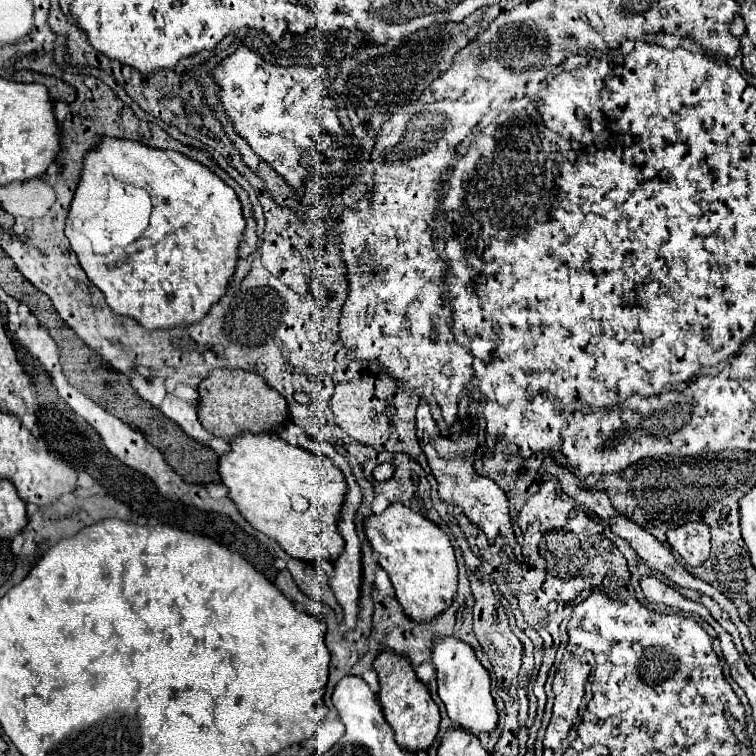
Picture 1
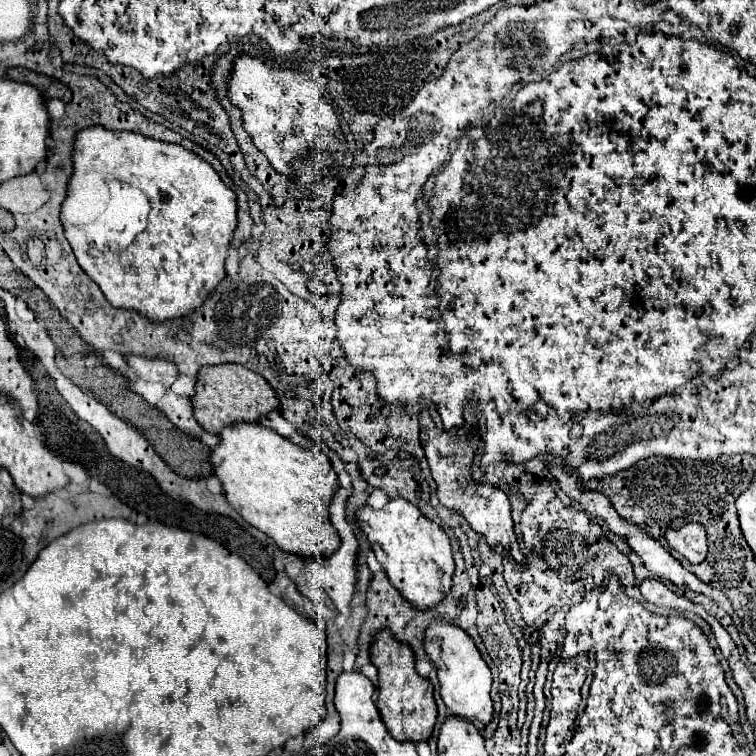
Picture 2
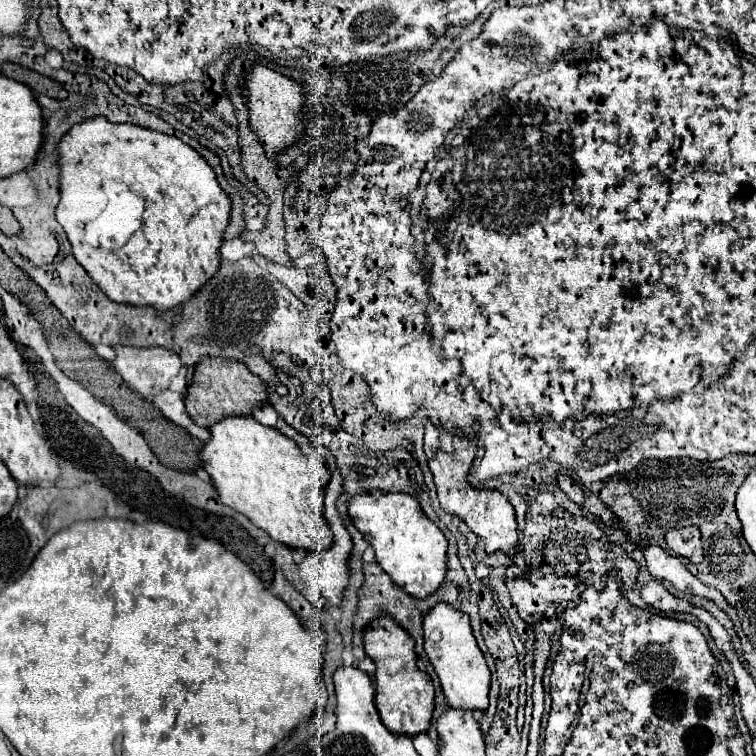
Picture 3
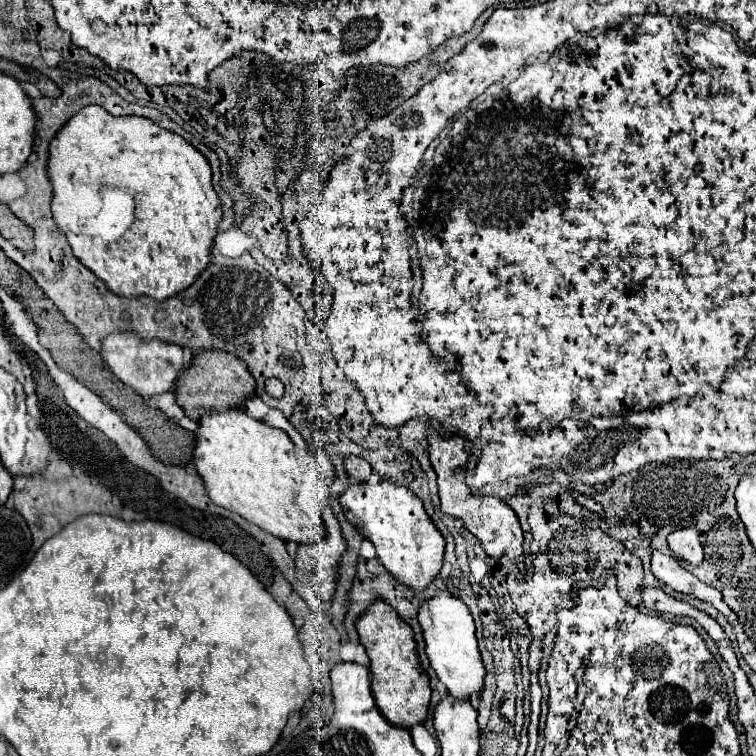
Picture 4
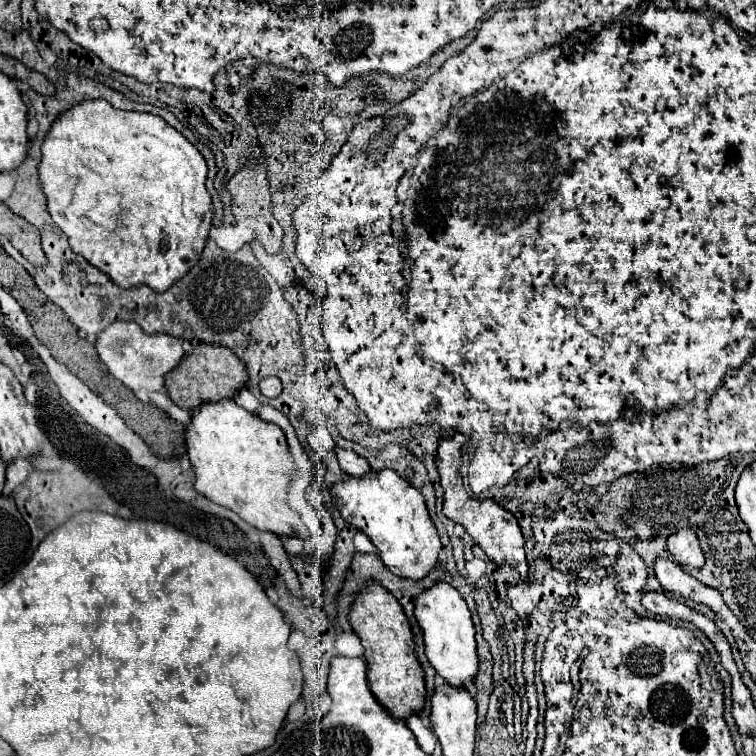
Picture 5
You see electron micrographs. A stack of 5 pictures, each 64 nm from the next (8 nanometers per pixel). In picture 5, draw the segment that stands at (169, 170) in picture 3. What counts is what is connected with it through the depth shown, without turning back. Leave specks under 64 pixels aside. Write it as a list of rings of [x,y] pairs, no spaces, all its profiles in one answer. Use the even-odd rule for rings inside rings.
[[[86,100],[84,104],[78,104],[64,114],[58,116],[58,120],[52,124],[50,132],[46,134],[46,140],[42,144],[42,162],[40,162],[40,184],[48,200],[48,212],[56,226],[68,236],[70,248],[80,254],[84,260],[88,260],[94,268],[104,272],[116,286],[128,290],[128,288],[138,288],[138,286],[148,286],[154,292],[162,294],[170,286],[174,286],[178,280],[182,280],[200,260],[202,250],[208,240],[208,232],[212,228],[212,196],[206,190],[206,176],[208,176],[208,166],[204,156],[198,152],[196,146],[192,146],[178,130],[168,126],[160,116],[152,114],[138,114],[138,112],[124,112],[112,108],[106,100]]]

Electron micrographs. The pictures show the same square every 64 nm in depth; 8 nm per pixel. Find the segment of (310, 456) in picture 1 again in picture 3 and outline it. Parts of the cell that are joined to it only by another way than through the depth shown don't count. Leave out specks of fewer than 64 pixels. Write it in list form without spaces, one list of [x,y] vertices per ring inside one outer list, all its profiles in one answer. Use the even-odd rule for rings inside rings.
[[[234,416],[224,418],[222,422],[210,428],[212,440],[202,450],[204,470],[212,476],[220,502],[234,508],[236,512],[244,514],[254,526],[268,532],[272,540],[288,546],[288,548],[302,548],[306,552],[326,552],[332,542],[332,530],[324,516],[324,492],[330,482],[330,470],[326,460],[314,452],[312,458],[302,454],[294,440],[286,438],[276,428],[262,426],[252,416]]]

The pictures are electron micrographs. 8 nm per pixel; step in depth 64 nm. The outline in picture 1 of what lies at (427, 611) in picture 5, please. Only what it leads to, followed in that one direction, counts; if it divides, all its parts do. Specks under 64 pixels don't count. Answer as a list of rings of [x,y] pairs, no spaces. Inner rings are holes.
[[[436,640],[432,650],[432,662],[438,676],[438,696],[446,706],[446,712],[454,726],[478,736],[480,732],[494,732],[498,722],[498,710],[490,694],[490,674],[478,662],[476,654],[462,640]]]

